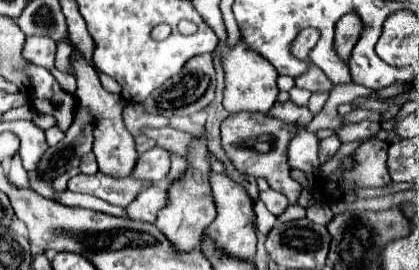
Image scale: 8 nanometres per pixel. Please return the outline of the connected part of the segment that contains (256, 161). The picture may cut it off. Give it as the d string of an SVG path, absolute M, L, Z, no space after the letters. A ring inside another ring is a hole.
M231 114L221 124L221 146L239 172L251 174L255 178L265 178L273 190L285 194L289 202L295 204L297 194L301 194L303 186L289 176L291 166L287 164L287 148L297 132L297 126L291 126L289 122L271 118L267 114Z

